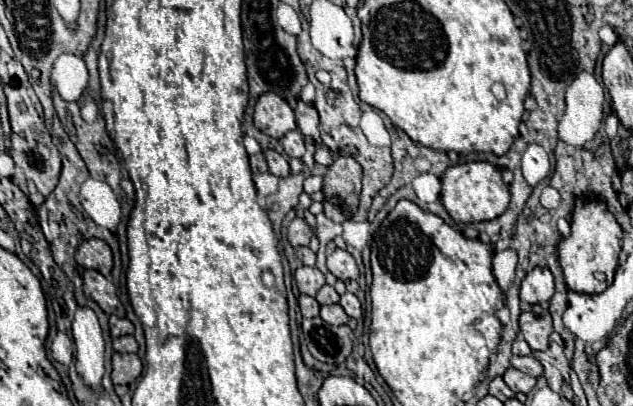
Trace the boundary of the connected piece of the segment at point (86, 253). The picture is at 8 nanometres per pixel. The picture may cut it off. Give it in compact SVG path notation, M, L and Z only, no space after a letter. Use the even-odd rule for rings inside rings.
M91 238L91 240L81 242L77 252L75 252L75 260L83 268L93 268L93 270L101 272L107 278L111 276L113 256L111 256L111 248L107 246L105 240Z

